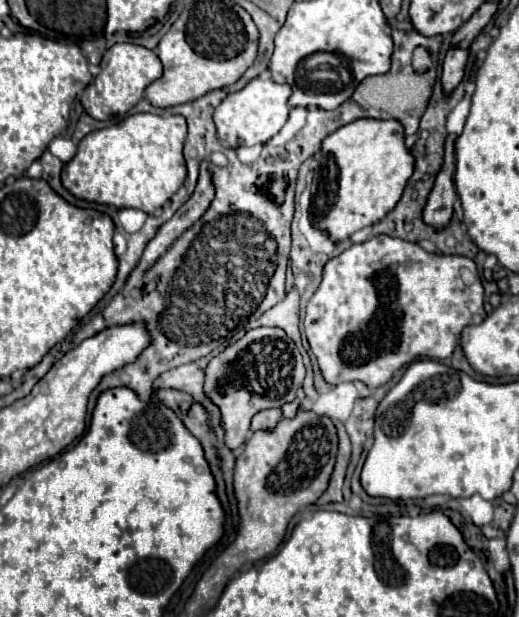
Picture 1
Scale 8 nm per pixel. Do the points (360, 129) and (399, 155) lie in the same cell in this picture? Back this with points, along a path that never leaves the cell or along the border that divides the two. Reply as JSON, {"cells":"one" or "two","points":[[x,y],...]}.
{"cells":"one","points":[[373,144]]}

